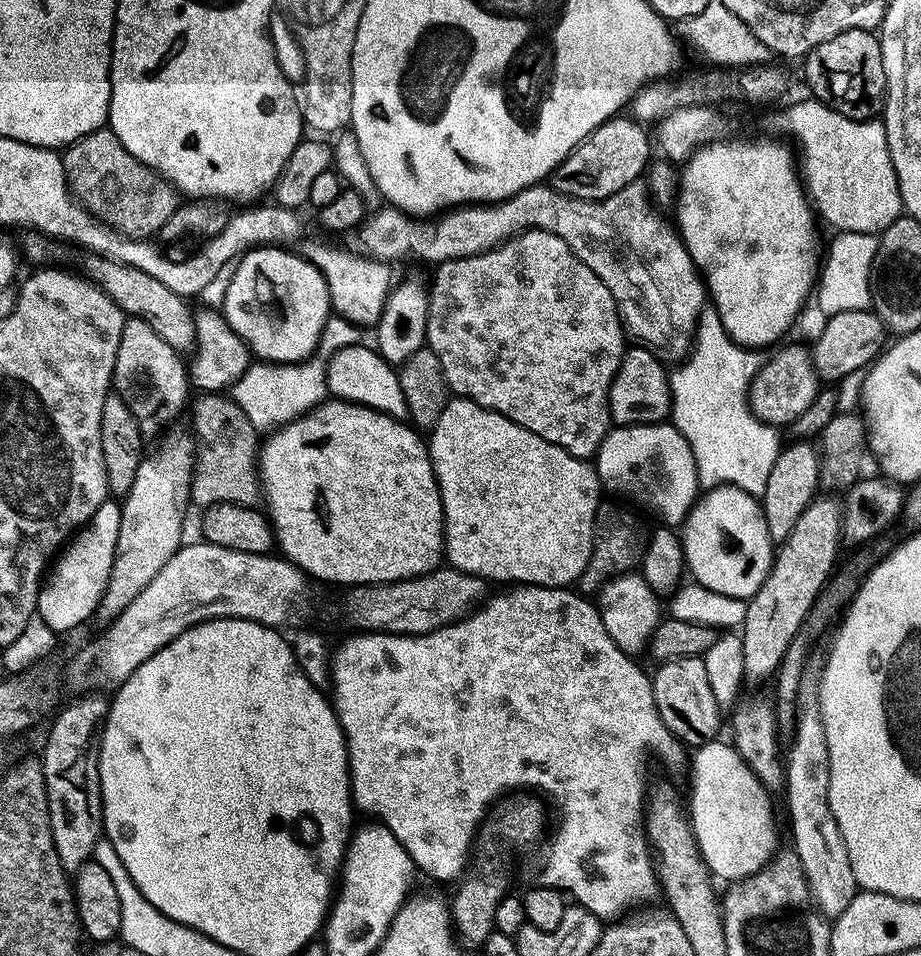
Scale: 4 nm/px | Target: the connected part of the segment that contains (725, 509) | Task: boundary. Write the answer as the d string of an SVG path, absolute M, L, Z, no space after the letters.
M724 484L721 488L709 488L697 499L682 525L682 539L684 563L691 579L718 594L749 601L754 594L758 594L758 590L772 570L774 542L766 526L761 501L746 494L746 490L738 490L729 484Z

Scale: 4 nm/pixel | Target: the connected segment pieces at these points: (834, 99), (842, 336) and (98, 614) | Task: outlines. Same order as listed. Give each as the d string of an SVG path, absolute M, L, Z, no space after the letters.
M875 31L843 32L803 57L804 80L813 97L851 120L870 120L881 115L887 92L880 37Z
M846 310L842 314L827 317L823 323L824 329L821 330L816 345L811 345L810 351L814 370L824 382L844 380L847 376L854 375L859 368L867 369L880 355L890 336L882 318L878 318L878 314L871 310Z
M187 431L172 432L159 437L160 445L149 451L143 457L138 466L138 474L134 478L134 486L130 486L127 496L123 497L120 510L120 525L118 526L118 542L112 555L112 569L110 578L106 582L106 590L100 599L100 605L97 606L94 616L98 621L111 622L150 586L154 574L170 562L174 553L182 547L180 535L184 532L184 507L189 507L190 493L192 490L192 462L194 459L194 441Z

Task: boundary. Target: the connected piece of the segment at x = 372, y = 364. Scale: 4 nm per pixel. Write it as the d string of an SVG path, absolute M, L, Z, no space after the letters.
M357 342L343 347L329 357L326 372L328 392L335 398L349 403L366 405L376 412L385 413L396 419L405 419L408 414L406 400L402 395L400 378L393 365L386 363L373 347Z

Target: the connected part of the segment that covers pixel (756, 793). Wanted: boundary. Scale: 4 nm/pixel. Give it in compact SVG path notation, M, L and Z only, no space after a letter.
M717 738L708 741L706 744L699 745L695 749L696 752L691 753L690 756L690 768L692 764L692 797L686 800L686 808L690 813L690 823L692 826L692 832L696 836L696 844L700 848L700 855L704 857L704 863L708 866L708 871L713 877L719 878L721 876L724 882L731 882L733 880L740 880L744 876L749 876L754 874L759 870L759 868L765 868L768 861L776 855L778 851L778 845L780 836L776 833L776 812L772 809L772 800L770 797L769 789L765 788L764 783L757 778L754 774L754 770L750 770L750 766L746 766L744 759L736 753L735 747L731 743L725 742L723 744L723 739Z

